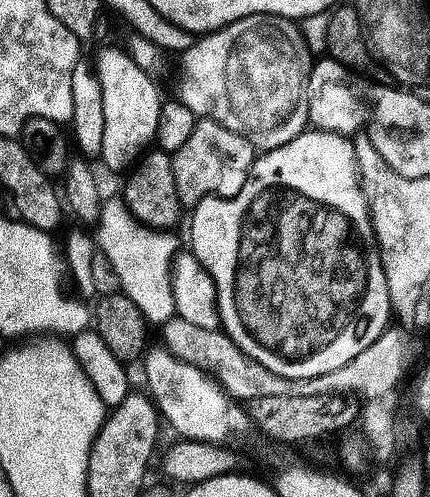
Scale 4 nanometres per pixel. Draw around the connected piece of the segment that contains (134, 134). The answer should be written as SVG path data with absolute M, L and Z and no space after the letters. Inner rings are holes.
M107 48L100 52L95 59L95 71L101 80L102 96L104 97L105 113L105 139L100 154L101 162L113 172L128 171L134 167L138 158L154 142L157 132L158 117L163 103L163 96L160 96L156 84L151 80L152 75L140 68L130 56L128 51L117 48Z

